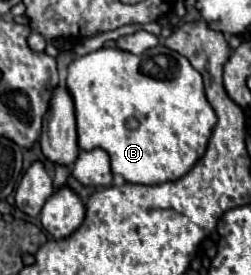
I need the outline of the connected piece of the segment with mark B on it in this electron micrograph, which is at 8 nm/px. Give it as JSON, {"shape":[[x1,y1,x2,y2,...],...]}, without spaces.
{"shape":[[166,46,140,56,118,48,94,50,68,66,66,86,76,106,78,146,82,150,106,150,112,160,112,172,120,174,126,182,164,184,182,178,204,156,212,128,216,126,216,114,206,100,200,72,182,54]]}

